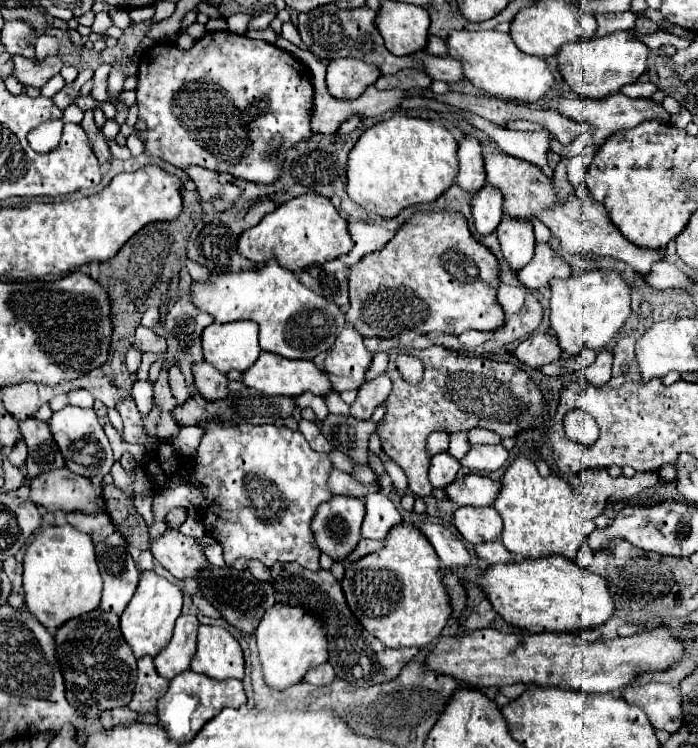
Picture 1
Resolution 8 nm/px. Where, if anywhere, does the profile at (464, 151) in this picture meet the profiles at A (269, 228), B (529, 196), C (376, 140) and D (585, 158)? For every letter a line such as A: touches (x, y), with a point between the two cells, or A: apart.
A: apart
B: touches (484, 167)
C: touches (457, 162)
D: apart

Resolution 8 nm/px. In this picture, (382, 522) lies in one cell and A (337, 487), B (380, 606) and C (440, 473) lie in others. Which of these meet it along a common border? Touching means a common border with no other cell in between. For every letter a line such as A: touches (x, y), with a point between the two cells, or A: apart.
A: touches (370, 493)
B: touches (392, 528)
C: apart

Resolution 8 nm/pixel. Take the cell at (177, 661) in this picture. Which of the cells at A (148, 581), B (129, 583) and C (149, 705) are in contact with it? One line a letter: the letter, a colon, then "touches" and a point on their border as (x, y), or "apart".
A: touches (170, 637)
B: apart
C: touches (158, 672)

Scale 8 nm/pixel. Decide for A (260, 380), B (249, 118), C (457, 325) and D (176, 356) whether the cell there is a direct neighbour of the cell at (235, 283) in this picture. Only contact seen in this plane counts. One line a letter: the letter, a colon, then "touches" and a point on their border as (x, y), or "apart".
A: touches (286, 358)
B: apart
C: touches (344, 318)
D: touches (200, 308)

